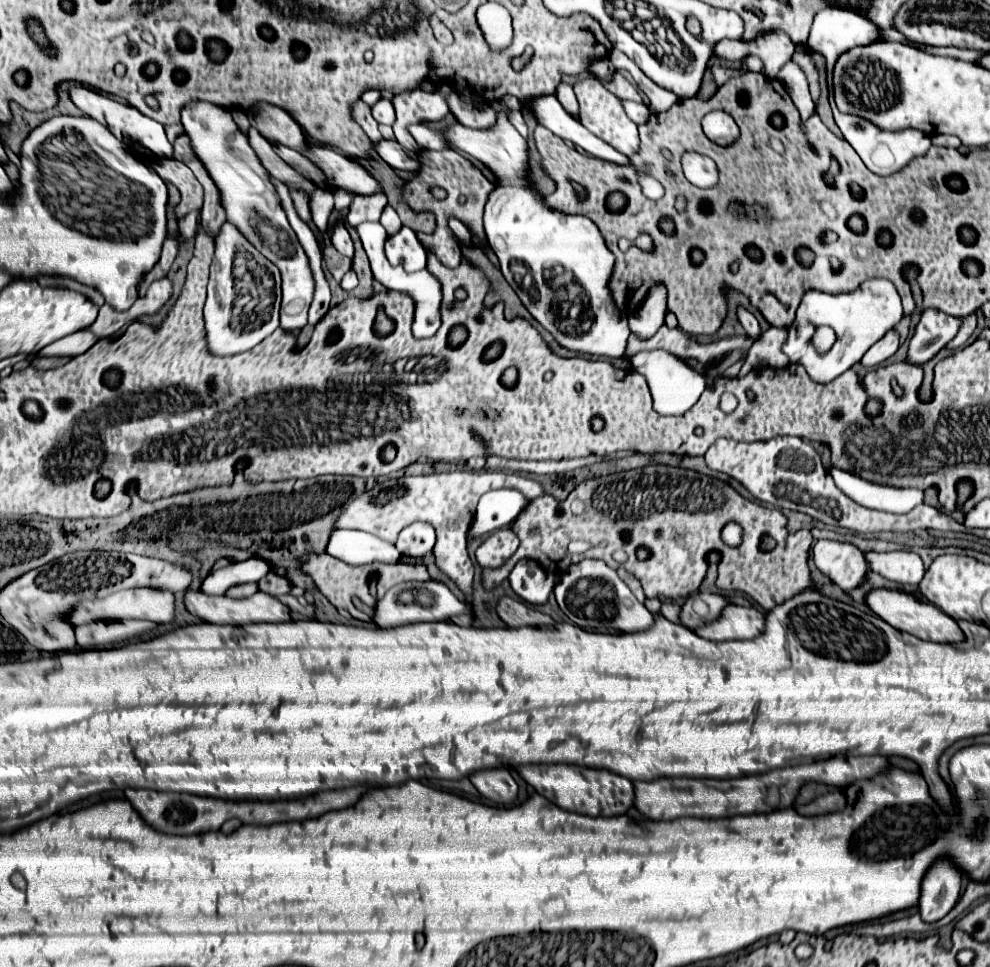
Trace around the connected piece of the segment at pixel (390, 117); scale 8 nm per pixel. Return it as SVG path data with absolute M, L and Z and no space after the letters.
M380 99L374 107L372 107L372 115L378 123L384 123L384 125L392 125L394 123L394 107L388 99Z

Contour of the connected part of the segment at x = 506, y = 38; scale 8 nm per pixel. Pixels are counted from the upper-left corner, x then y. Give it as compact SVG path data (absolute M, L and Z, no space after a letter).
M484 3L476 13L478 25L492 49L504 49L512 41L512 19L510 13L498 3Z

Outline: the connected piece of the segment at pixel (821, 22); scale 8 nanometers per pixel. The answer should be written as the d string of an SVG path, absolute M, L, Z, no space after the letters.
M828 7L816 13L808 45L822 53L828 65L834 67L844 51L850 51L850 47L866 47L868 43L876 43L876 39L882 39L882 33L872 21L846 9Z

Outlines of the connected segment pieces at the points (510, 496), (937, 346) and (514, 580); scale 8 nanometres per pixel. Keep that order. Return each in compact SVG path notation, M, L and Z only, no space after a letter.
M494 489L480 497L474 525L470 527L470 537L478 539L486 533L512 525L520 511L528 507L528 499L516 489Z
M936 309L924 311L916 327L916 333L910 339L908 363L920 365L932 359L952 339L952 335L956 335L958 325L960 321L956 317L944 315L942 311L936 311Z
M522 559L510 573L510 585L514 593L528 603L546 603L554 583L554 575L532 559Z

